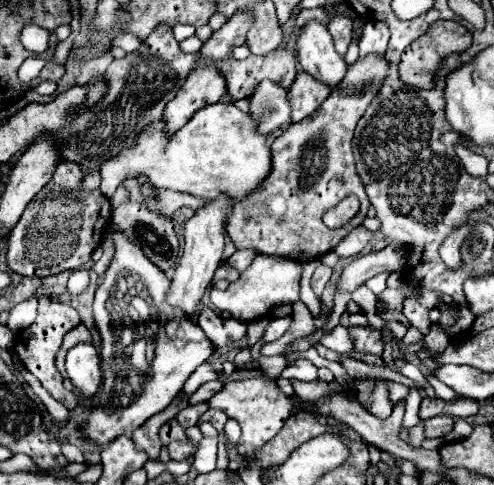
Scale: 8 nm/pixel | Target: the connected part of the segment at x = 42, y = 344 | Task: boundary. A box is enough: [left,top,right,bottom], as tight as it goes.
[14,297,80,409]

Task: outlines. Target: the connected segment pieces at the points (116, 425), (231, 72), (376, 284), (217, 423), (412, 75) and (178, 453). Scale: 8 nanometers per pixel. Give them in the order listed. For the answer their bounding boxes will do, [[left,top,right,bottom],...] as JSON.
[[80,223,216,449],[216,47,298,103],[366,271,392,295],[200,409,230,447],[400,21,472,89],[168,441,192,461]]

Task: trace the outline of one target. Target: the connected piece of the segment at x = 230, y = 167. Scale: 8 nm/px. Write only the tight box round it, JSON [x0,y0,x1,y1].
[100,101,272,201]

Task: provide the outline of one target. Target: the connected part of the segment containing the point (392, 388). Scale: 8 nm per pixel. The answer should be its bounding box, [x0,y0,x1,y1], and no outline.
[388,381,409,405]

